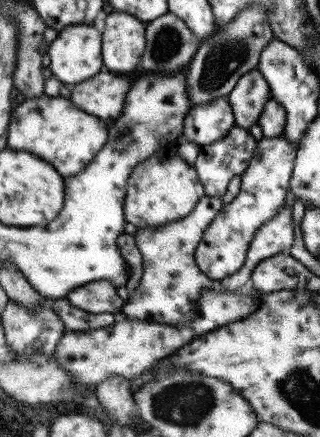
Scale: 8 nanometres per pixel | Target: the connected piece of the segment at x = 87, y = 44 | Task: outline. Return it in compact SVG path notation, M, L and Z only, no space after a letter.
M81 23L64 27L48 45L45 54L51 59L47 67L52 75L65 85L93 77L103 65L99 55L99 35L97 29Z

